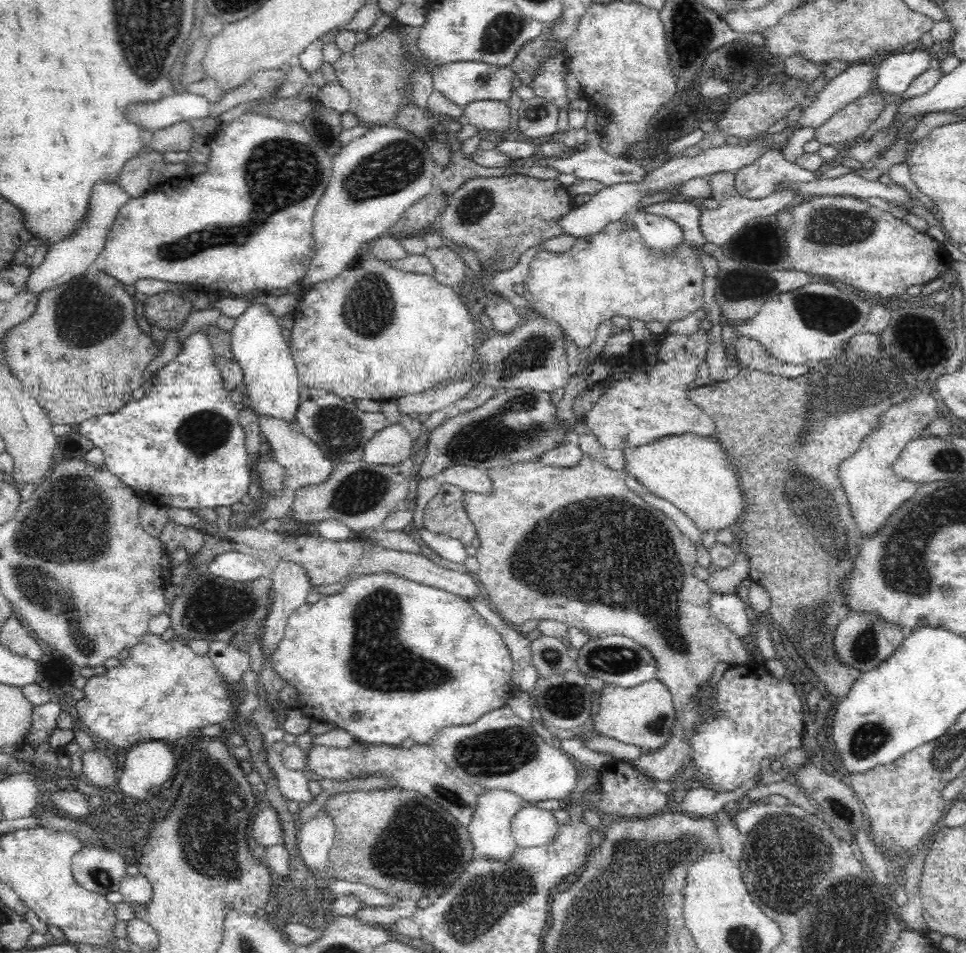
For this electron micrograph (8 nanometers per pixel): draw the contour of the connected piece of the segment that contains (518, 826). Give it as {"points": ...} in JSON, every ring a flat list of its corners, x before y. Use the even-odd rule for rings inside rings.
{"points":[[524,804,510,824,518,847,535,847,548,842,558,828,556,818,535,804]]}

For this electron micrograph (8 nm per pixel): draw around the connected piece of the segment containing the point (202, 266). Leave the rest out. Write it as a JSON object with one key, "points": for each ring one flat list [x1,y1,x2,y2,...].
{"points":[[250,110,240,113,225,125,218,123,216,131,208,137,208,143,210,145,210,158,208,158,206,170,202,174,167,179,148,190,146,195,130,199,120,208,113,230,94,262,95,269,110,274,110,277,116,278,124,284,134,284,139,279,156,279,164,282,193,284,196,290,203,290,206,293,219,294,220,296,236,297,246,296,254,290,263,290,268,293,271,290,278,290,278,288,288,289,290,286,294,286,298,280,303,279,307,267,310,266,310,260,314,256,312,216,332,176,332,157,314,142,303,123,286,121,285,119,270,117,266,113,254,113]]}

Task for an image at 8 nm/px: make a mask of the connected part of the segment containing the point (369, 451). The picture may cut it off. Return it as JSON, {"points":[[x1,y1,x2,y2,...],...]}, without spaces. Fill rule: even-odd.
{"points":[[400,422,382,427,363,448,363,461,368,464,397,465,410,457,412,436]]}

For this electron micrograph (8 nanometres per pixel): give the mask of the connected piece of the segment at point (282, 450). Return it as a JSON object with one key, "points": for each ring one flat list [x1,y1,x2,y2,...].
{"points":[[263,417,259,419,259,428,267,440,267,448,281,466,284,474,284,480,279,489,273,495,265,494,261,500,262,512,257,515,254,523,262,529,262,525,269,518,280,518,290,514,298,488,318,485,330,480,334,472,334,464,324,456,317,444,314,444,292,424,286,424,277,418]]}

